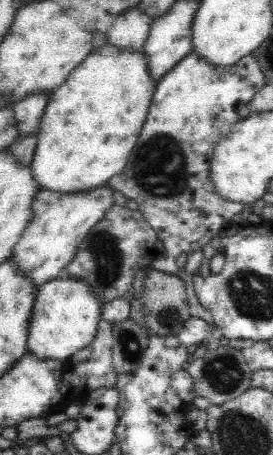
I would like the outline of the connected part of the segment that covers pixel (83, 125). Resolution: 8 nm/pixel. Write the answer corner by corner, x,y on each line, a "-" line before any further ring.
111,44
95,48
50,93
38,131
39,140
31,162
39,190
88,191
123,172
150,112
158,79
149,73
143,49
120,50

